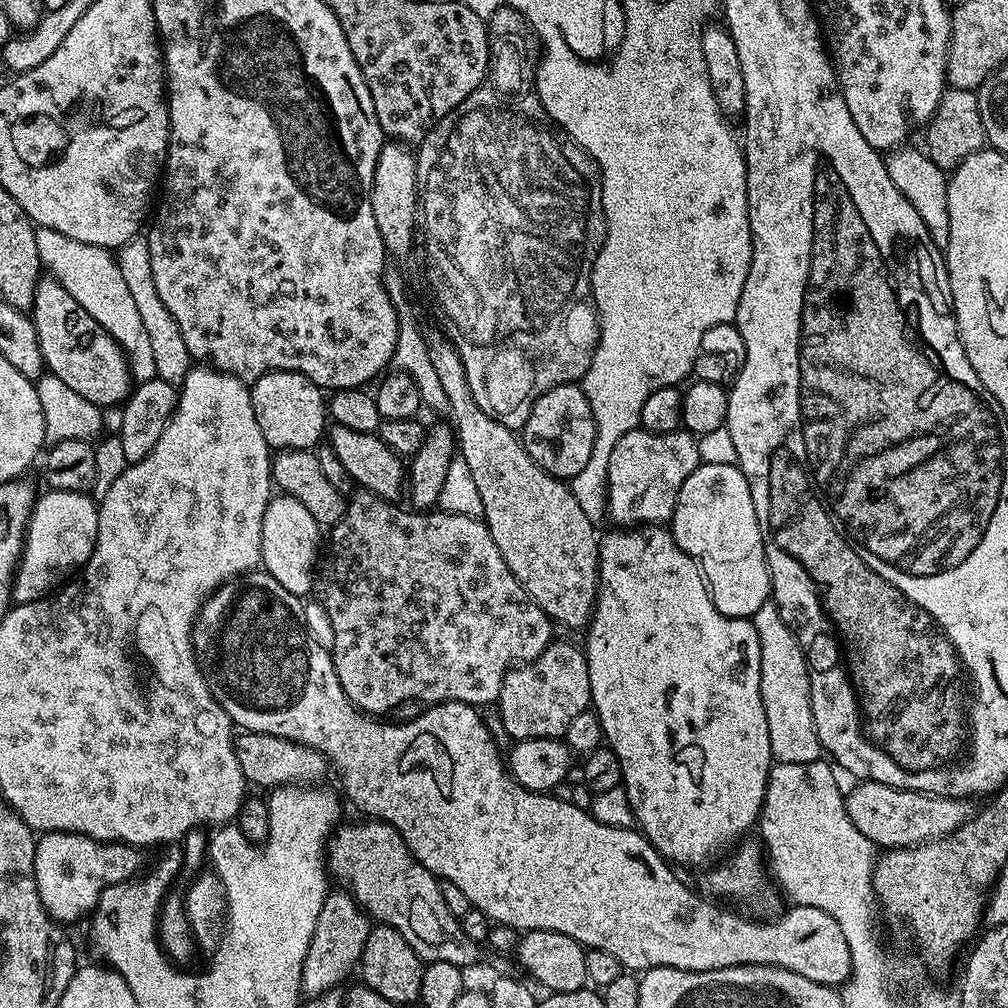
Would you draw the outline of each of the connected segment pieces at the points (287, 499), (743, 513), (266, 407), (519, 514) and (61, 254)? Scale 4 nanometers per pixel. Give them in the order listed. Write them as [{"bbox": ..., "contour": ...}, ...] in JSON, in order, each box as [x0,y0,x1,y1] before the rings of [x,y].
[{"bbox":[262,494,322,598],"contour":[[[283,494],[273,495],[262,518],[262,568],[273,576],[290,594],[304,598],[313,591],[314,573],[318,568],[318,557],[322,552],[322,526],[298,502],[298,498]]]},{"bbox":[670,464,771,619],"contour":[[[702,464],[682,482],[676,509],[670,521],[672,537],[686,554],[690,554],[704,575],[715,608],[727,617],[749,619],[758,607],[768,602],[771,595],[771,580],[764,554],[764,539],[758,526],[758,514],[754,514],[754,498],[750,486],[736,464],[710,466]]]},{"bbox":[250,370,330,450],"contour":[[[290,370],[267,372],[262,374],[262,378],[251,381],[250,391],[254,418],[258,418],[258,430],[262,430],[262,438],[266,438],[269,449],[306,448],[312,450],[325,439],[326,425],[330,420],[326,396],[310,378]]]},{"bbox":[428,332,600,629],"contour":[[[428,332],[428,353],[434,371],[441,379],[442,390],[448,399],[448,412],[452,414],[450,422],[456,433],[458,456],[470,466],[470,474],[474,477],[474,486],[478,486],[478,494],[482,497],[483,521],[488,525],[490,538],[498,545],[502,558],[506,558],[506,566],[510,566],[510,574],[518,578],[522,590],[530,594],[548,619],[557,625],[565,624],[568,628],[587,629],[592,611],[596,609],[596,588],[600,584],[600,541],[597,525],[578,506],[578,498],[574,498],[571,487],[557,476],[551,476],[524,448],[521,437],[502,422],[490,418],[478,402],[474,402],[474,394],[470,390],[470,382],[466,378],[464,363],[456,345],[447,335],[439,336],[436,332]]]},{"bbox":[36,227,157,381],"contour":[[[37,227],[36,241],[38,258],[47,271],[48,268],[52,271],[49,272],[51,279],[57,280],[66,294],[70,294],[70,298],[74,298],[74,302],[78,302],[78,306],[82,306],[82,310],[86,310],[86,314],[90,314],[90,318],[94,318],[94,322],[98,322],[98,326],[102,326],[102,330],[106,330],[106,334],[118,342],[128,360],[128,370],[133,381],[157,379],[150,337],[146,335],[134,297],[122,278],[122,270],[118,270],[115,255],[102,246],[66,238],[66,234],[58,234],[58,230],[49,228]]]}]

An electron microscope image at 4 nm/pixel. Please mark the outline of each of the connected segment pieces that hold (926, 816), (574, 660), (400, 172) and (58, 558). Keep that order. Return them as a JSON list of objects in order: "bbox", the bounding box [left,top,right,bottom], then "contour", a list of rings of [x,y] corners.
[{"bbox":[844,780,974,849],"contour":[[[873,780],[857,783],[857,788],[844,797],[846,814],[851,822],[872,842],[877,849],[911,848],[914,844],[925,844],[927,840],[936,840],[939,836],[958,830],[974,815],[973,801],[959,796],[932,796],[929,792],[911,792],[905,788],[895,788],[879,784]]]},{"bbox":[496,640,592,741],"contour":[[[559,640],[549,644],[538,658],[513,666],[504,675],[496,710],[513,741],[563,737],[575,716],[589,711],[592,695],[588,660],[577,645],[575,648]]]},{"bbox":[370,142,419,257],"contour":[[[385,142],[374,166],[370,202],[374,222],[378,222],[378,234],[382,234],[384,250],[389,257],[408,256],[412,252],[412,235],[418,232],[419,194],[415,151],[403,142]]]},{"bbox":[12,490,98,605],"contour":[[[48,490],[37,499],[28,519],[28,528],[24,531],[24,550],[20,554],[20,566],[16,577],[12,579],[13,605],[29,604],[42,600],[45,596],[57,591],[73,574],[79,573],[85,562],[92,557],[92,551],[98,538],[98,504],[86,492],[58,492]]]}]

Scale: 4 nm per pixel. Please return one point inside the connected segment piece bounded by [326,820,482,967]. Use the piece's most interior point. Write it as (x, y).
(393, 888)

